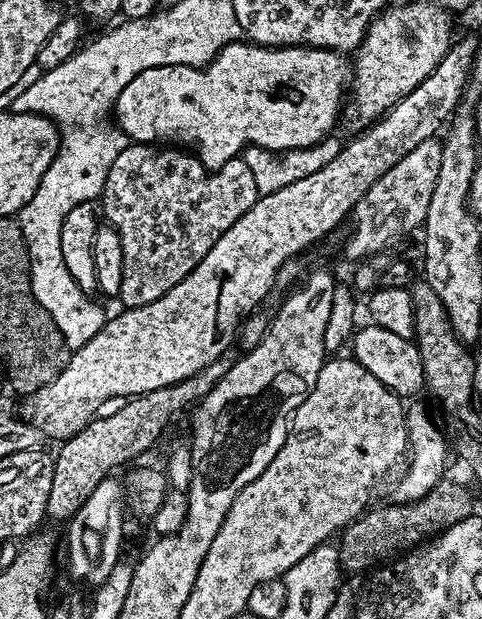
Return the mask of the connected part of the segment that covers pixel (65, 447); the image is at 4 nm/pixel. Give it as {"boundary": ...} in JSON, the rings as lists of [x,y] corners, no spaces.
{"boundary":[[[224,355],[202,368],[201,372],[196,372],[194,376],[187,377],[178,384],[127,399],[112,414],[105,413],[93,418],[82,432],[65,439],[54,456],[54,478],[46,510],[49,519],[61,524],[72,519],[101,480],[111,475],[116,470],[114,468],[148,451],[163,434],[172,418],[188,406],[190,408],[199,403],[213,390],[214,385],[230,370],[233,361],[231,355]]]}

